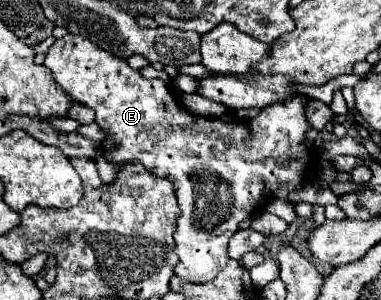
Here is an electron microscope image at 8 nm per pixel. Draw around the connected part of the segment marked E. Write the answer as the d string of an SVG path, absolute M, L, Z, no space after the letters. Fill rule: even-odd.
M66 33L62 39L56 39L54 45L48 49L46 53L46 59L44 59L44 65L52 71L52 77L54 81L68 93L72 95L72 99L76 103L82 103L90 109L94 109L96 113L96 123L108 133L108 143L112 145L112 151L110 155L106 155L108 159L114 159L114 161L126 161L126 159L136 159L140 161L146 171L150 171L152 175L156 177L164 177L164 179L170 179L174 183L174 191L176 191L176 199L178 199L178 207L182 211L180 219L176 221L176 235L174 235L174 241L176 241L176 255L180 257L180 263L176 265L176 275L180 275L182 279L186 281L192 281L192 283L208 283L212 281L228 263L228 241L230 237L238 231L240 223L248 217L252 217L258 209L260 209L260 201L268 201L272 197L278 197L282 201L288 201L288 195L300 187L302 179L310 177L312 171L310 171L310 165L314 161L314 153L308 151L308 147L304 145L304 133L310 129L308 127L308 121L304 119L304 103L300 103L300 99L290 99L288 103L276 103L276 107L264 107L264 111L260 111L258 117L250 119L250 121L240 121L240 123L224 123L220 119L208 119L208 117L200 117L200 115L192 115L184 105L180 105L178 97L170 91L170 87L162 81L162 79L144 79L138 71L130 69L128 63L124 63L122 59L110 55L108 51L100 51L100 47L94 47L94 43L90 43L90 39L84 39L80 35L72 35L72 33Z

